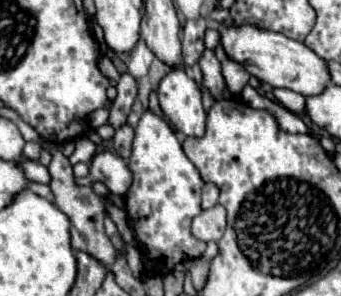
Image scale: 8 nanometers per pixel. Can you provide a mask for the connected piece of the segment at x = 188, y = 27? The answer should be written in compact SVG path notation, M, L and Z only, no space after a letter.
M205 18L187 20L183 26L183 62L187 70L201 58L205 50L205 44L203 44L205 28L207 28Z

